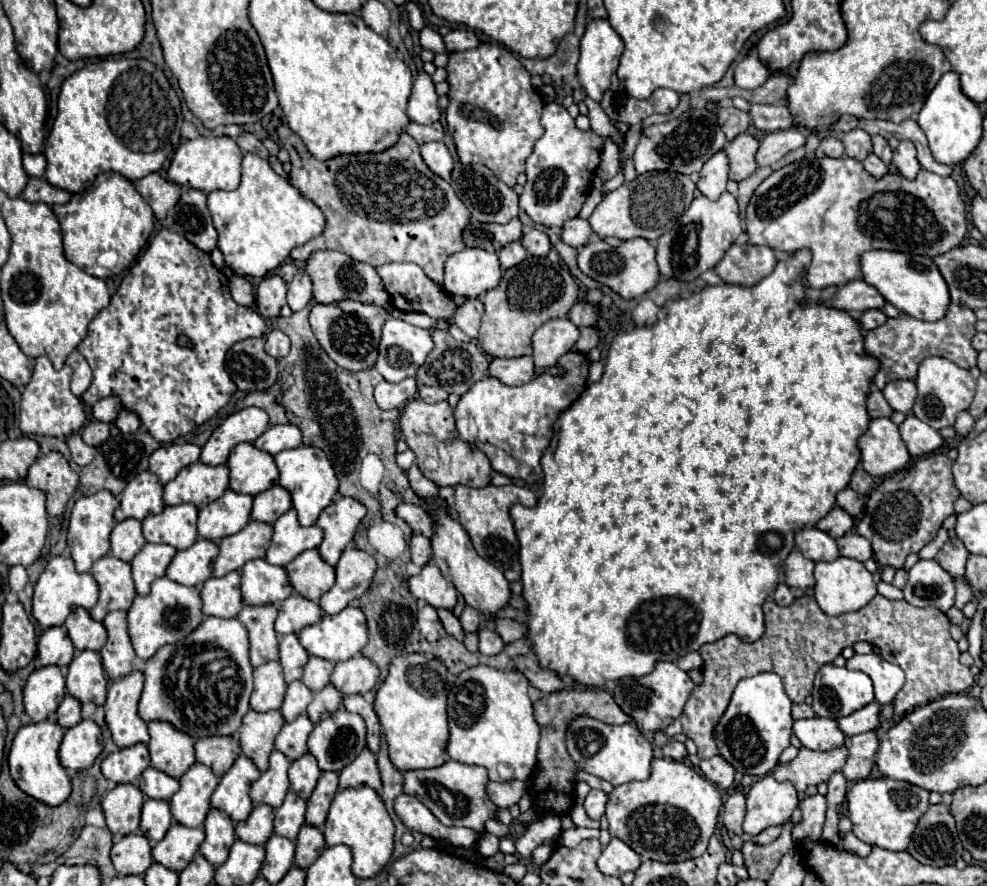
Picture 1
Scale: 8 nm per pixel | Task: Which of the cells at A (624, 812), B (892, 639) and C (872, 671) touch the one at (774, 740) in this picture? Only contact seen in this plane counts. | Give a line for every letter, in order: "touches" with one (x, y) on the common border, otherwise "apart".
A: apart
B: touches (734, 690)
C: apart

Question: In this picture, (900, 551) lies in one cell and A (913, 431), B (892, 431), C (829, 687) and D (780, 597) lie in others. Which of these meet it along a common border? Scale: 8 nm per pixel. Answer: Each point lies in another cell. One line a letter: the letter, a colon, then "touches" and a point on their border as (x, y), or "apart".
A: touches (923, 455)
B: touches (897, 471)
C: apart
D: apart

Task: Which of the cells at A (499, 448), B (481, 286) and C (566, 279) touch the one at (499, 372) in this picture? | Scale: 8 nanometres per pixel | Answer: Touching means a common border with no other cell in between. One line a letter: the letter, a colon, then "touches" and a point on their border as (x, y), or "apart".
A: touches (508, 384)
B: apart
C: touches (510, 357)

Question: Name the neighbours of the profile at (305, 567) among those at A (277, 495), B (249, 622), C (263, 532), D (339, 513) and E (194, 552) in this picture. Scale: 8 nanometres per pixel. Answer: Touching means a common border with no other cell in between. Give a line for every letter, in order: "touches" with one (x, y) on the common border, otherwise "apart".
A: apart
B: apart
C: apart
D: touches (324, 558)
E: apart

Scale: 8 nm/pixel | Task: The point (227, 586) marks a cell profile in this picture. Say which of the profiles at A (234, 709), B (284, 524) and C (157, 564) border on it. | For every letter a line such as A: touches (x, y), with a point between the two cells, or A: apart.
A: touches (221, 617)
B: apart
C: apart

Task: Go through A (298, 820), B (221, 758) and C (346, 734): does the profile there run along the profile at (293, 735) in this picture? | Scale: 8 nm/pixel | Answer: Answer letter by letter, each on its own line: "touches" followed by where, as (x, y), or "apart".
A: apart
B: apart
C: touches (308, 738)

